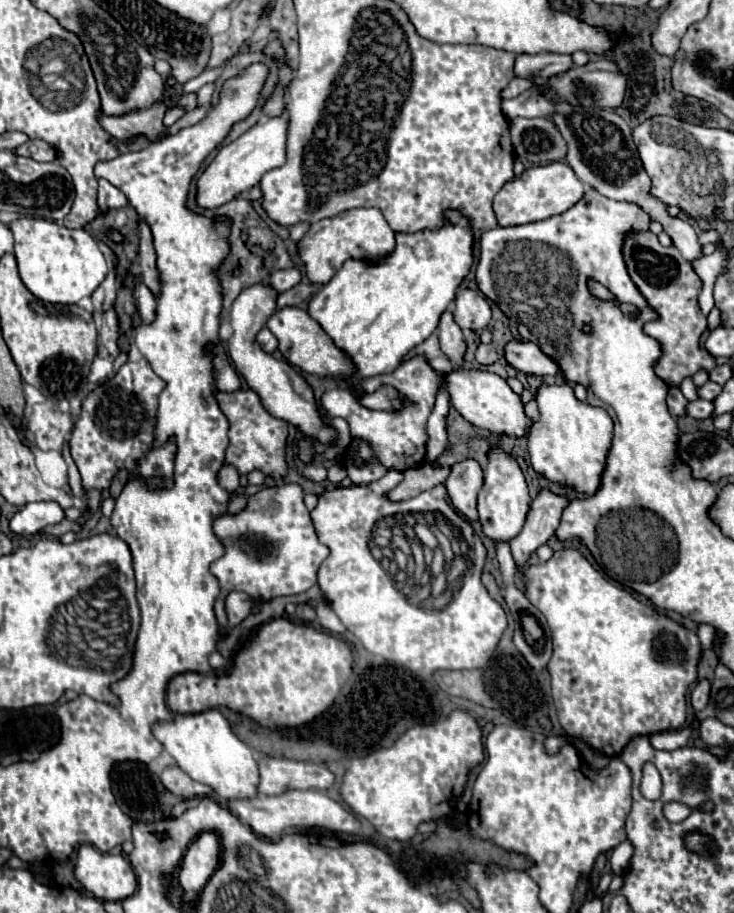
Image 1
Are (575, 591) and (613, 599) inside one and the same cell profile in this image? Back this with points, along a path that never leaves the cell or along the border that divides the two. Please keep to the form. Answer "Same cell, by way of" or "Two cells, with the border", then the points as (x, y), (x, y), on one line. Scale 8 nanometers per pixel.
Same cell, by way of (579, 603)

